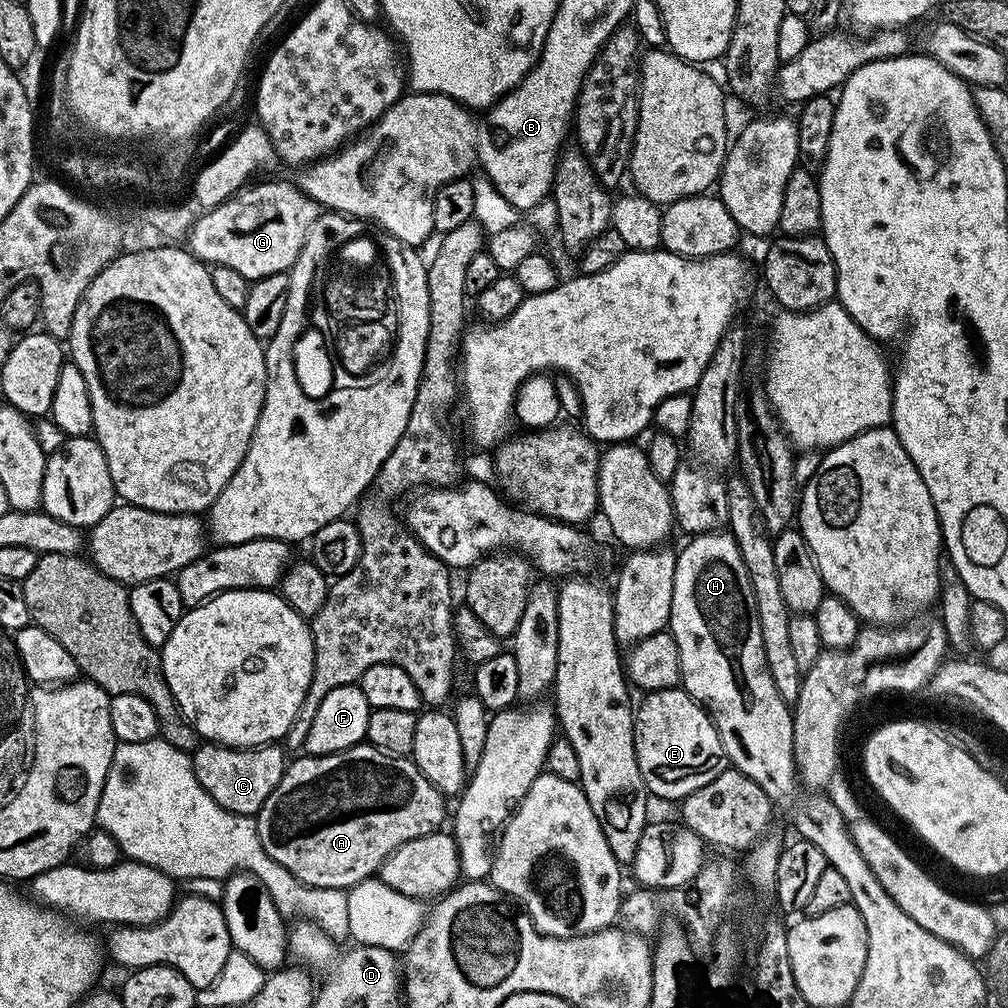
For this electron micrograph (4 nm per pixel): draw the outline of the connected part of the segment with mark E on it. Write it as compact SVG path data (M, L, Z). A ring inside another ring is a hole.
M677 686L674 688L663 688L657 692L649 692L643 698L645 700L641 702L640 709L639 706L635 709L635 720L633 722L633 742L636 747L637 764L640 767L641 776L647 784L647 791L651 793L653 797L656 795L661 796L664 800L679 802L694 790L706 786L706 782L714 782L714 778L725 767L726 757L724 754L724 747L722 746L722 738L718 738L718 730L714 726L712 719L708 717L708 713L705 712L704 709L684 691L683 687Z

